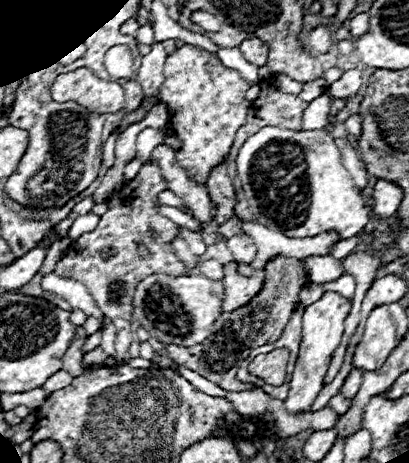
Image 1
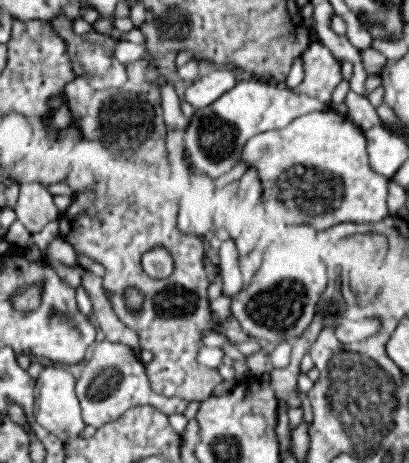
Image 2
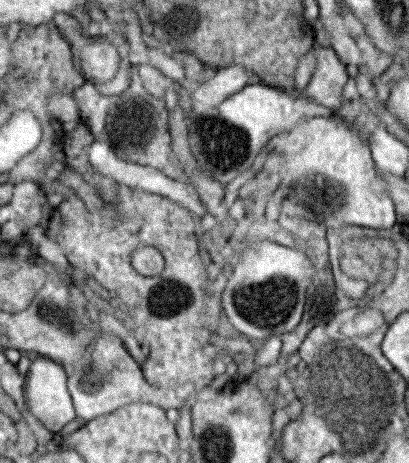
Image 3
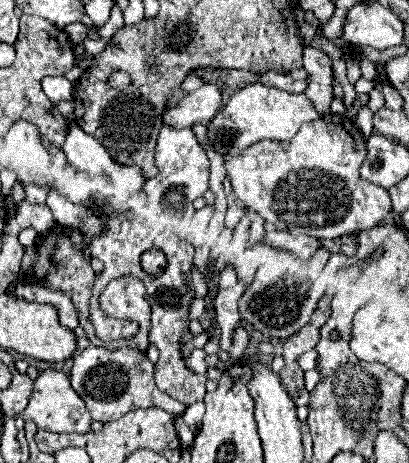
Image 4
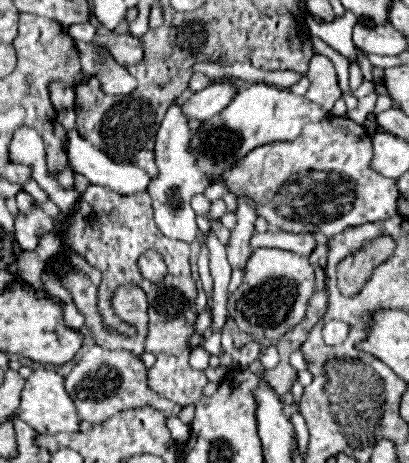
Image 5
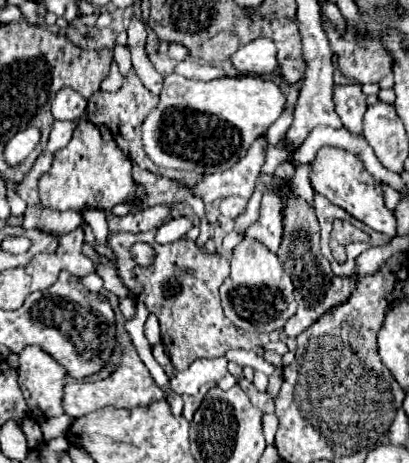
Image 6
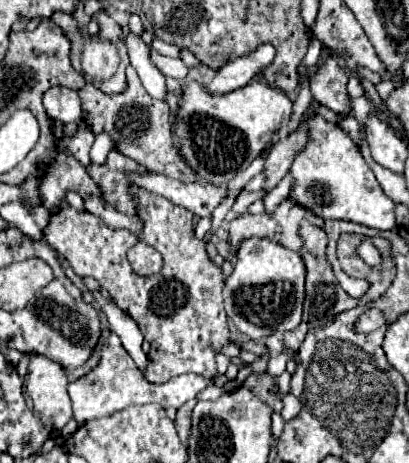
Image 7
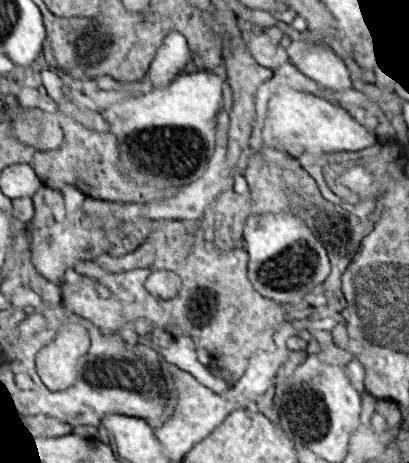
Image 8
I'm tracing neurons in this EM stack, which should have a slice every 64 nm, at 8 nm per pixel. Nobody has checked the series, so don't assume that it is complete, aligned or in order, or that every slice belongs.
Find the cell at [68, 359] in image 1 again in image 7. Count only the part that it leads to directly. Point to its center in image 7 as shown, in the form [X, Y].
[262, 385]

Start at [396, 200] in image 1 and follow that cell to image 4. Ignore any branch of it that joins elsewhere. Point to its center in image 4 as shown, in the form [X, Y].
[198, 107]

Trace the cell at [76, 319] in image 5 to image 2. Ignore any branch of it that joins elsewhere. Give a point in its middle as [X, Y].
[85, 302]

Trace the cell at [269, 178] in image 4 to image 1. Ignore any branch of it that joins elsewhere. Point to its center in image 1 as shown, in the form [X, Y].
[323, 323]

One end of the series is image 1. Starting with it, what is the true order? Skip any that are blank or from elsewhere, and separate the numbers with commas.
1, 6, 8, 7, 3, 2, 5, 4

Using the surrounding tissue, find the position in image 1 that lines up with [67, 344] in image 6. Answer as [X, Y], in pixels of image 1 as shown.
[39, 162]

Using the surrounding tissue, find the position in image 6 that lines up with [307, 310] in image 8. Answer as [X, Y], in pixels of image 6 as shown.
[257, 348]

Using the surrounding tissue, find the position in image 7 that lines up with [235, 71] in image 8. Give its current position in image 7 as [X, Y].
[305, 103]

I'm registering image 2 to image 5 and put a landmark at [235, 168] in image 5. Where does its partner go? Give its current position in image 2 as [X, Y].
[233, 158]

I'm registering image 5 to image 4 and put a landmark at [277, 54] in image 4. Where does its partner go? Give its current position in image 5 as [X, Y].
[283, 56]

